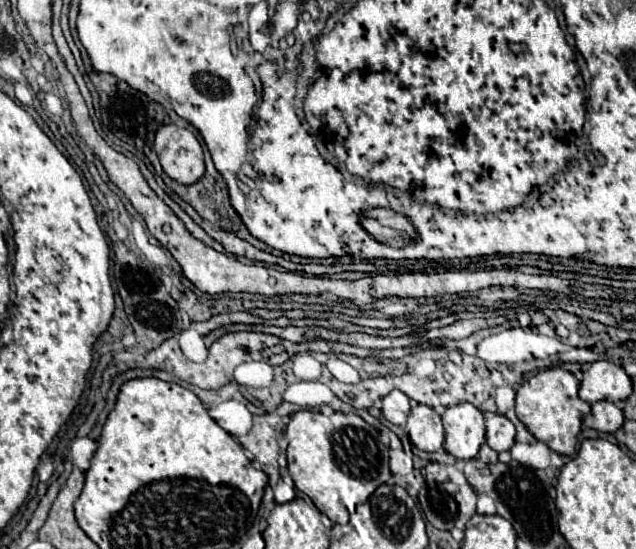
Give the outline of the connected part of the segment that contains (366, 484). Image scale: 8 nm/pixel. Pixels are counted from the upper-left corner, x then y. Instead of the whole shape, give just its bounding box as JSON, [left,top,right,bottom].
[284,409,392,523]

